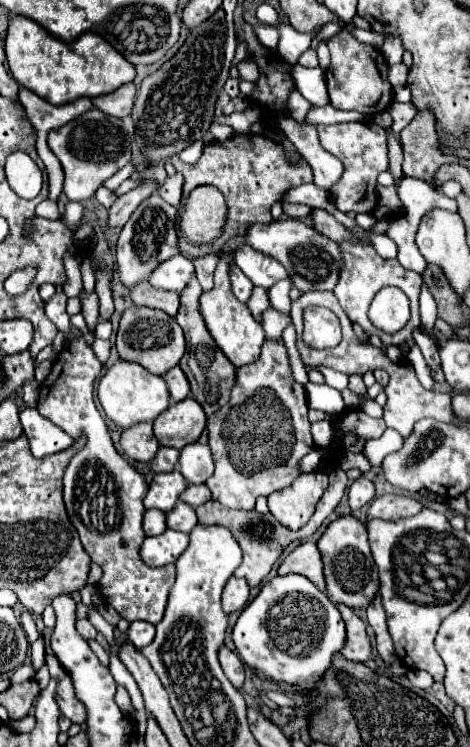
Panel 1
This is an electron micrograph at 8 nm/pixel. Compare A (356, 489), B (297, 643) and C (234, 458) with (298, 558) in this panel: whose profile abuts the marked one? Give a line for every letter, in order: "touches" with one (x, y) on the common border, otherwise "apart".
A: apart
B: touches (306, 578)
C: apart

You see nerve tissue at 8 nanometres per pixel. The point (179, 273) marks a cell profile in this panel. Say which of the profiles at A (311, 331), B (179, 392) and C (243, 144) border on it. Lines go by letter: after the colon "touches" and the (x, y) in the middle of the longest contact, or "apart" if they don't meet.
A: apart
B: apart
C: touches (185, 256)

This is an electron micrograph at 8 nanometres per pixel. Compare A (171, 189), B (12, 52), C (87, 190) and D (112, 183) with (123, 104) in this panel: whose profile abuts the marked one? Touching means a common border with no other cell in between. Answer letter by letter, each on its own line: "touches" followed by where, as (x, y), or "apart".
A: apart
B: touches (112, 90)
C: touches (106, 113)
D: apart

